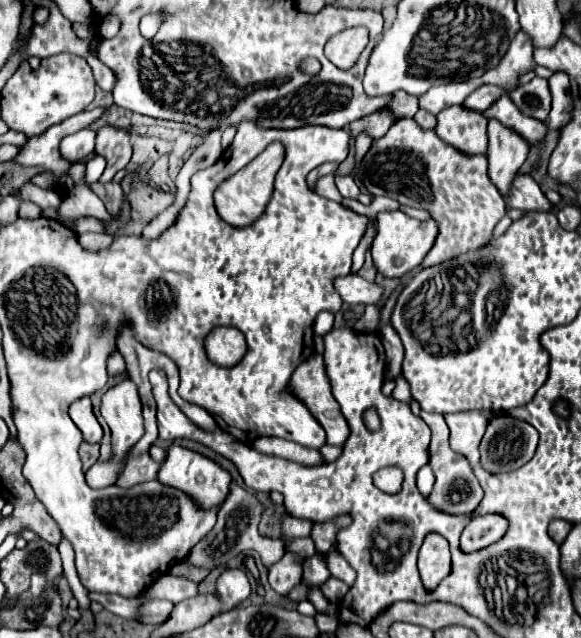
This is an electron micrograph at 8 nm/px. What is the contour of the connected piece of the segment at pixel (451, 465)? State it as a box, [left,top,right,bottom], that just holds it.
[419,410,483,514]

